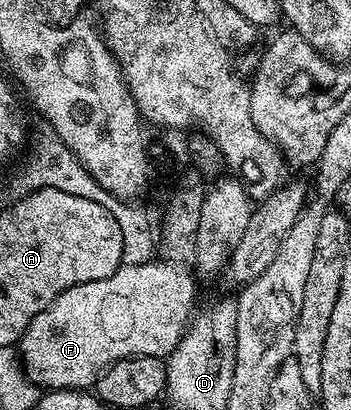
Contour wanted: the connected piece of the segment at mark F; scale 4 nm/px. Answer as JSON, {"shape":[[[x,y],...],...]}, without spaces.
{"shape":[[[154,258],[142,266],[121,264],[110,278],[75,284],[58,294],[29,322],[18,341],[18,356],[28,379],[37,386],[45,384],[43,387],[48,390],[88,390],[95,385],[104,369],[128,356],[171,356],[197,307],[196,280],[192,277],[193,269],[189,268],[183,263],[163,258]]]}

